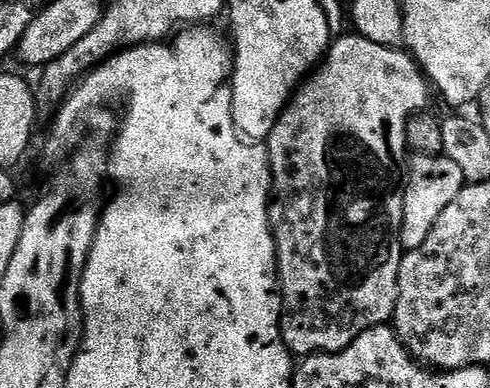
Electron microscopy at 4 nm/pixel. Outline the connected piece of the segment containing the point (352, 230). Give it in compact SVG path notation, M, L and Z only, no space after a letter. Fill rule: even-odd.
M356 32L350 34L349 38L337 37L329 45L328 53L322 59L322 65L292 95L266 139L268 163L272 169L268 221L272 223L276 235L280 335L293 356L336 354L339 350L345 350L358 336L362 336L362 332L391 323L392 314L396 310L396 289L402 257L400 229L403 222L405 192L405 187L402 185L402 162L400 164L396 159L396 154L405 153L404 133L408 119L429 109L430 83L417 66L416 59L403 49L374 44L372 40L361 38Z

